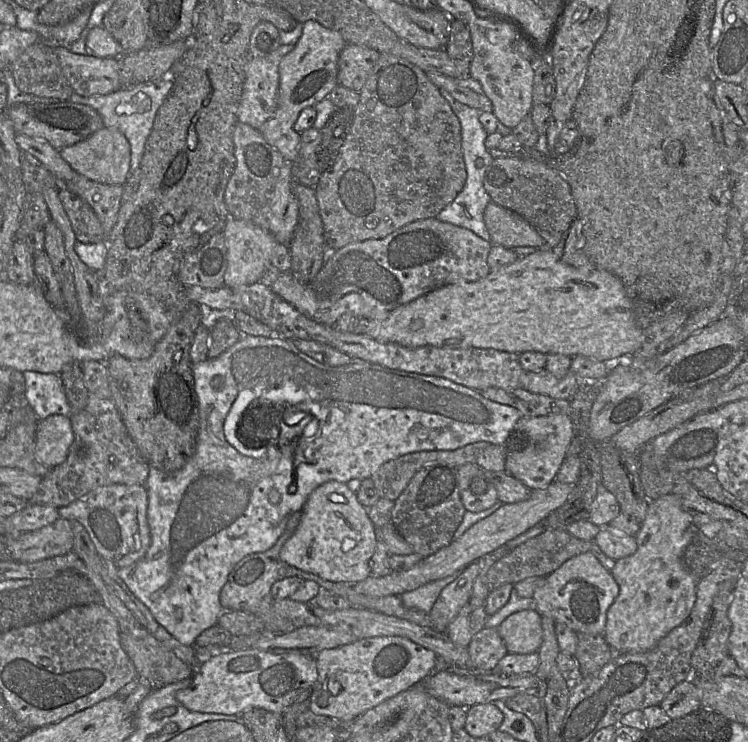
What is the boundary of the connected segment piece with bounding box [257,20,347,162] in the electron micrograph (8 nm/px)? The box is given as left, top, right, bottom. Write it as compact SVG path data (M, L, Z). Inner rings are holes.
M308 20L303 24L302 35L293 50L286 54L279 64L277 108L257 130L288 161L295 160L301 142L301 134L295 131L294 123L304 108L314 107L324 98L329 98L330 92L338 84L338 58L346 44L338 31L326 28L317 21Z

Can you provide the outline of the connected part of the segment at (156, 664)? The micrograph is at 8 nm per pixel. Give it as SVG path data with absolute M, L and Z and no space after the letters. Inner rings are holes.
M121 633L121 645L132 660L138 680L147 680L152 690L193 676L190 665L163 646L153 635L133 637Z

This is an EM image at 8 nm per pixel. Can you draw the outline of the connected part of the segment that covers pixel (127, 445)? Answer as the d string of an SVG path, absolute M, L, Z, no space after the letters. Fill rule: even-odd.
M90 394L85 408L72 413L70 419L74 441L66 460L50 468L48 474L42 478L36 493L26 503L61 508L99 487L113 484L146 484L150 464L128 434L112 399L99 398Z

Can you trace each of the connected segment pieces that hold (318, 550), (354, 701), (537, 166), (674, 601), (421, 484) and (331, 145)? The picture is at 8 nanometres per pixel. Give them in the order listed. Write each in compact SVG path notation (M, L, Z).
M323 483L309 495L301 513L298 527L280 550L284 562L332 582L357 583L372 575L369 562L377 546L377 529L346 483Z
M378 636L324 649L315 655L318 678L309 697L309 709L340 721L355 720L383 701L420 684L435 669L439 657L401 636Z
M494 158L483 185L493 202L512 210L529 222L545 240L555 247L577 217L577 207L567 180L546 164L519 158Z
M667 494L649 501L645 520L635 535L637 551L616 560L610 572L619 586L619 595L607 610L603 637L614 652L651 650L690 615L698 580L684 568L682 556L693 536L693 518L683 509L677 495Z
M429 465L422 467L414 475L395 500L391 522L415 553L425 558L452 542L465 512L459 492L457 467Z
M336 108L324 128L321 129L322 139L318 147L317 160L322 173L330 169L336 162L350 131L353 115L353 109Z

